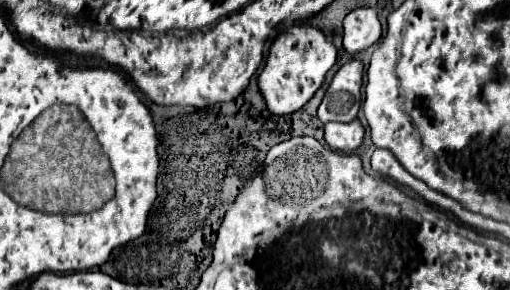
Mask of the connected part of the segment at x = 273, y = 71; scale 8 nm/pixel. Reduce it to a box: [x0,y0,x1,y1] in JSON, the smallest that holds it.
[257,23,337,115]

